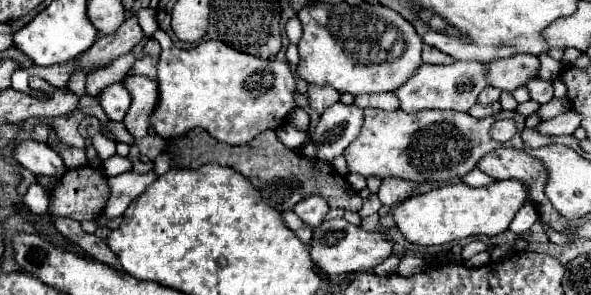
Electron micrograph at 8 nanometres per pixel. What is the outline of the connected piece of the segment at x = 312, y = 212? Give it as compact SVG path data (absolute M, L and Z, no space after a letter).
M322 196L304 198L304 200L300 200L300 202L294 206L294 212L296 212L306 224L310 224L310 226L318 226L318 224L324 220L324 216L326 216L328 210L330 210L330 206L328 206L328 202L326 202Z

